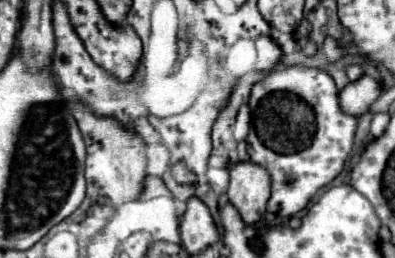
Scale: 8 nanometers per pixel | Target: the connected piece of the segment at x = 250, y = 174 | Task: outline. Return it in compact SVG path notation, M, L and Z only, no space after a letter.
M238 162L230 168L228 200L246 224L254 224L266 212L270 198L270 174L254 162Z

